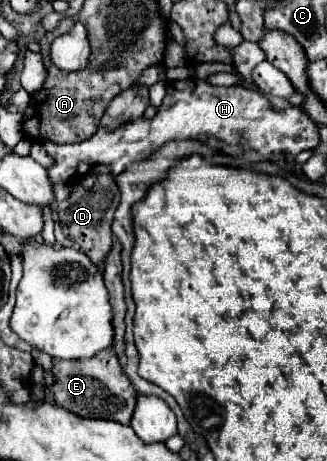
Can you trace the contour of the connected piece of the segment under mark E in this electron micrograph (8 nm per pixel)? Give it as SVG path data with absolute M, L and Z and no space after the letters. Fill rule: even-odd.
M112 348L104 350L102 354L96 354L94 358L84 360L52 360L52 372L54 372L54 402L60 408L70 410L76 416L82 418L96 418L96 420L114 420L120 424L130 424L130 418L134 414L134 402L136 402L136 390L130 382L130 378L124 374L118 356Z

